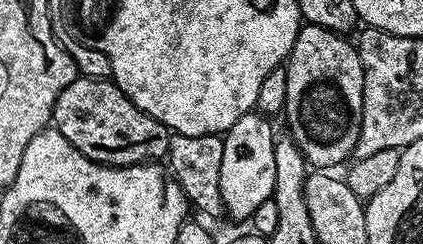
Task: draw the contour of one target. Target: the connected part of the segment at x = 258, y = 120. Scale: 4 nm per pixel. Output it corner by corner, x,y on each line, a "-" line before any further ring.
251,112
240,116
240,120
236,120
236,124
232,124
232,128
222,138
224,160
220,160
220,196
225,213
234,218
249,219
256,212
256,208
264,204
264,200
274,196
276,133
270,127
270,122
269,117

